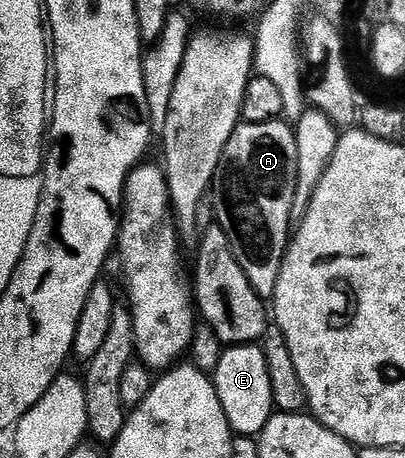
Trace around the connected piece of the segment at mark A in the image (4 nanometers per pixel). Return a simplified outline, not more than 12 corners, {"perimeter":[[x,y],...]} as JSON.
{"perimeter":[[283,119],[238,123],[211,185],[212,219],[263,298],[295,216]]}

